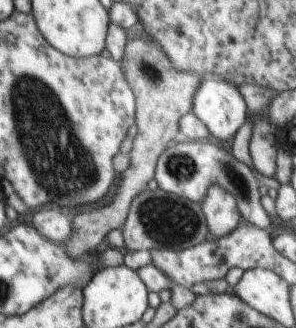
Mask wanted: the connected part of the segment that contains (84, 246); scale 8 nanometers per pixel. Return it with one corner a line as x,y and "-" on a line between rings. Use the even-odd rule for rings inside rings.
135,39
125,46
123,65
125,77
137,95
137,134
132,139
132,148
128,153
130,163
128,169
121,172
120,186
109,205
93,207
79,211
72,221
73,234
63,244
66,254
77,260
97,252
102,248
102,242
111,230
119,230
124,226
132,202
145,189
147,183
154,178
154,171
159,156
175,142
175,136
180,130
178,121
192,111
192,101
196,89
201,84
202,77
191,72
177,71
161,46
156,41

